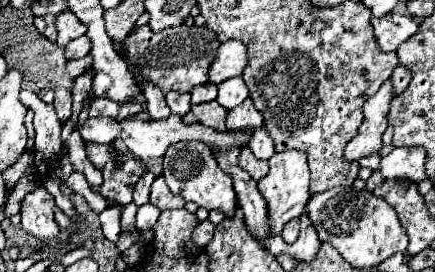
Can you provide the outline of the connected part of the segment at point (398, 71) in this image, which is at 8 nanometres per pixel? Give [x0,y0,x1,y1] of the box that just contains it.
[391,66,411,96]

